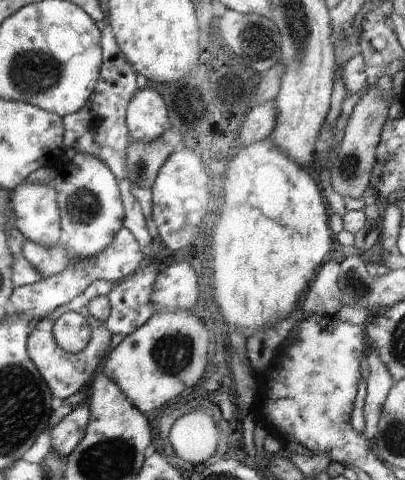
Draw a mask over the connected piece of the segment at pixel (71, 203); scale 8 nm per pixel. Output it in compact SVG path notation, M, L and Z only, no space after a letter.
M77 152L69 167L73 167L71 177L65 173L65 178L59 177L54 183L63 226L63 245L69 253L69 259L75 256L96 256L112 243L123 227L124 207L120 189L114 173L97 156Z

